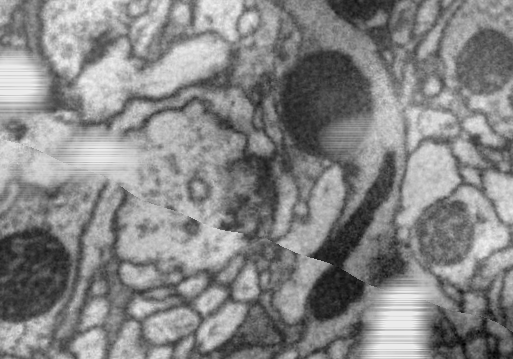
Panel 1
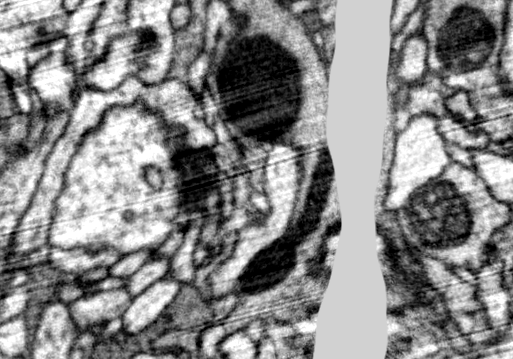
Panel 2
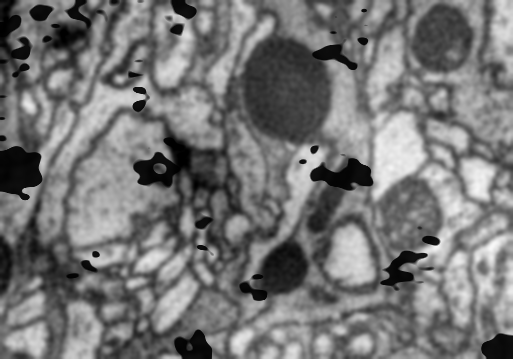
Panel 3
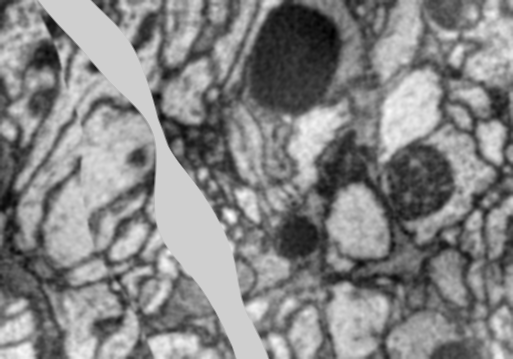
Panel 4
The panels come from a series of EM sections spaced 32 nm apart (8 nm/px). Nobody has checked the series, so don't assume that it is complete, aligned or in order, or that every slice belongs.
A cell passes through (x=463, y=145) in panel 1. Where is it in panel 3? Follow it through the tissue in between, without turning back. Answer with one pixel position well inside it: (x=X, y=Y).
(x=438, y=130)

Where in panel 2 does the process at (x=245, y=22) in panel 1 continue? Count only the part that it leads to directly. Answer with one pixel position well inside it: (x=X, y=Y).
(x=180, y=19)

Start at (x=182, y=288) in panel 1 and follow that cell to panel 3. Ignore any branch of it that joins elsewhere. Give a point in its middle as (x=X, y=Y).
(x=153, y=259)

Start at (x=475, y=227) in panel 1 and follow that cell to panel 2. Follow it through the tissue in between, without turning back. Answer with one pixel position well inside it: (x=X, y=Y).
(x=451, y=222)

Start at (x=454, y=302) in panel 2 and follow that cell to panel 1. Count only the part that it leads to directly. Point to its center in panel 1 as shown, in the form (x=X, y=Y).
(x=469, y=321)

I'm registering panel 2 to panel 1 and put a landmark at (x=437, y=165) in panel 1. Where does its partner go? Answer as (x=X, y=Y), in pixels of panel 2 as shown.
(x=423, y=145)

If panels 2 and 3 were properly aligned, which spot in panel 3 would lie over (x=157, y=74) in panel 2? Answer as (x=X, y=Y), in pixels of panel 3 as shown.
(x=176, y=75)

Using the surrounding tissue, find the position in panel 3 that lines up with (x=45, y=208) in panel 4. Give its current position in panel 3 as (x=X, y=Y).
(x=75, y=182)

